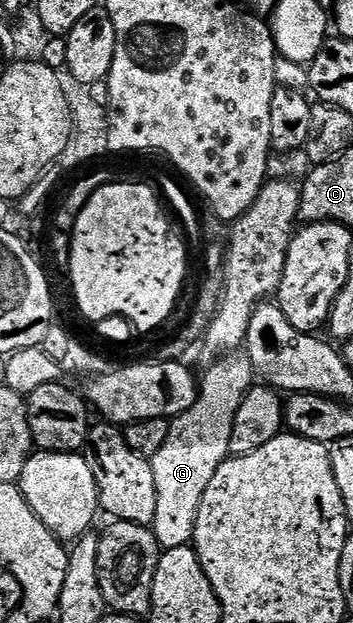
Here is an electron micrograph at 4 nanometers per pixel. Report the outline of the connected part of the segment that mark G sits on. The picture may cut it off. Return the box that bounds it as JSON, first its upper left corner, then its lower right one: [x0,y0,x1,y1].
[150,353,256,549]

